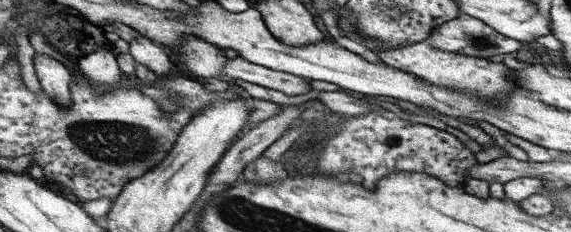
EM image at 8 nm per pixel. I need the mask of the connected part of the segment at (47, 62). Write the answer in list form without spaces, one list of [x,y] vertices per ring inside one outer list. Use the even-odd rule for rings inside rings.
[[[36,52],[33,55],[34,72],[44,93],[59,106],[69,106],[69,77],[67,67],[51,56]]]

